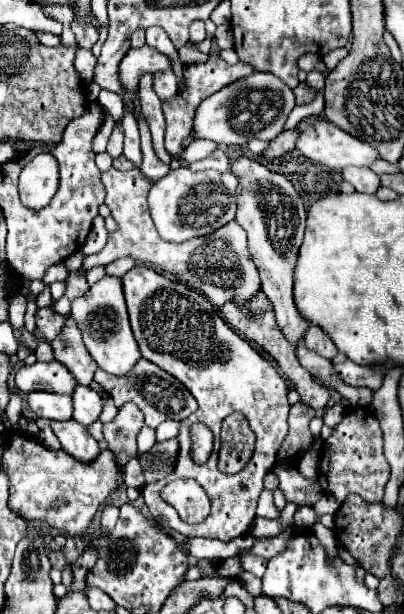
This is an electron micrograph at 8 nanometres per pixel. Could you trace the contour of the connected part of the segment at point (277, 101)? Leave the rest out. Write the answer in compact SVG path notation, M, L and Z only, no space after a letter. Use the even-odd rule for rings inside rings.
M251 73L247 79L239 79L217 93L209 95L195 111L193 117L193 139L211 139L219 145L243 147L251 139L273 141L283 133L285 121L295 107L293 91L271 73Z

